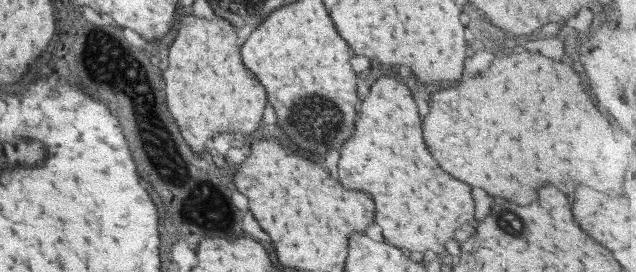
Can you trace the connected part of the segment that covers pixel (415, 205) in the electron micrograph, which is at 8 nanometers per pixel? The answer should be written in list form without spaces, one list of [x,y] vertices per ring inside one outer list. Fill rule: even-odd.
[[[379,78],[371,90],[369,98],[361,106],[359,124],[351,138],[351,142],[343,144],[341,160],[339,160],[339,178],[341,184],[349,190],[365,190],[375,200],[377,224],[383,228],[383,236],[389,244],[397,248],[407,248],[409,252],[445,252],[445,244],[455,236],[455,232],[465,224],[475,220],[475,202],[471,198],[471,188],[467,184],[447,176],[433,156],[429,154],[423,132],[421,120],[417,114],[417,104],[405,84],[395,78]]]

